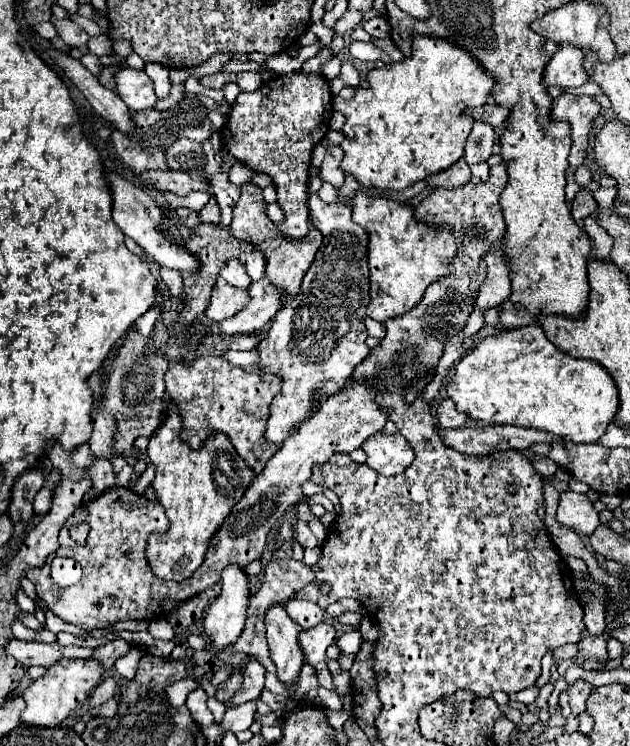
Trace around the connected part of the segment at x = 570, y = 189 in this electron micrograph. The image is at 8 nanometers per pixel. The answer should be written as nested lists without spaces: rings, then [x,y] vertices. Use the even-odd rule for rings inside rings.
[[[574,165],[568,167],[568,173],[566,173],[566,201],[570,203],[574,199],[574,195],[580,191],[580,185],[574,181]]]

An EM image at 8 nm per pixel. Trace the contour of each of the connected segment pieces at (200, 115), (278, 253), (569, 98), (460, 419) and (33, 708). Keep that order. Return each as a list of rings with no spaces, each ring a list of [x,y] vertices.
[[[180,99],[178,107],[168,109],[168,111],[138,111],[132,115],[132,121],[136,125],[134,133],[112,133],[112,141],[116,147],[118,157],[132,167],[136,175],[144,175],[146,171],[152,169],[170,169],[166,161],[166,149],[180,137],[190,137],[194,141],[206,141],[214,129],[208,119],[208,113],[204,113],[204,107],[196,99]]]
[[[246,183],[240,187],[242,195],[240,195],[240,201],[236,203],[234,207],[234,219],[232,219],[232,235],[234,237],[240,237],[244,241],[250,241],[254,243],[258,249],[262,249],[266,253],[266,277],[278,285],[280,289],[284,289],[290,297],[294,297],[298,291],[300,291],[300,285],[302,285],[302,277],[306,275],[320,243],[322,243],[322,233],[318,229],[310,229],[306,237],[302,239],[292,239],[292,237],[286,237],[274,223],[272,219],[268,217],[266,213],[266,203],[264,203],[264,197],[262,197],[262,189],[254,183]]]
[[[562,93],[560,97],[554,99],[552,119],[570,121],[570,125],[572,125],[570,161],[584,161],[586,147],[588,147],[588,133],[590,133],[592,121],[598,115],[598,111],[600,111],[600,105],[590,95]]]
[[[444,399],[440,405],[438,405],[438,423],[444,427],[444,429],[458,429],[458,427],[464,427],[466,421],[468,421],[468,415],[466,413],[460,413],[454,405],[452,399]]]
[[[92,657],[88,659],[70,659],[68,663],[54,663],[46,667],[44,677],[34,681],[22,697],[26,699],[26,709],[22,713],[22,723],[32,723],[32,725],[44,725],[44,727],[54,727],[60,725],[78,705],[82,705],[90,691],[102,681],[104,675],[104,665],[100,661],[94,661]]]

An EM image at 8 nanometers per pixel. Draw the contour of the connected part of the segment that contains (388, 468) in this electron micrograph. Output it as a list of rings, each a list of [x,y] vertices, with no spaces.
[[[382,433],[372,435],[362,443],[362,449],[368,453],[368,467],[386,477],[406,471],[406,467],[414,461],[412,447],[404,437],[400,437],[400,433],[388,435],[388,439],[384,439]]]

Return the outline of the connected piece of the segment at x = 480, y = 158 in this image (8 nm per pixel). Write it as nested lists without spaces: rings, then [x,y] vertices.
[[[476,121],[464,147],[466,163],[468,165],[484,163],[492,155],[492,147],[494,147],[494,127],[484,121]]]

